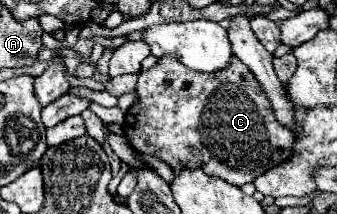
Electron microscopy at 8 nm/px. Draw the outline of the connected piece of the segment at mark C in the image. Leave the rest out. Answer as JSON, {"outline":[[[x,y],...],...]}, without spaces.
{"outline":[[[161,57],[153,69],[141,71],[135,91],[139,93],[139,101],[125,113],[123,133],[135,151],[165,161],[175,175],[185,169],[203,169],[211,177],[219,177],[241,187],[293,157],[293,131],[277,125],[261,85],[257,85],[249,67],[237,57],[233,57],[233,65],[229,65],[229,69],[221,69],[217,73],[193,73],[191,69],[185,69],[177,57]]]}

